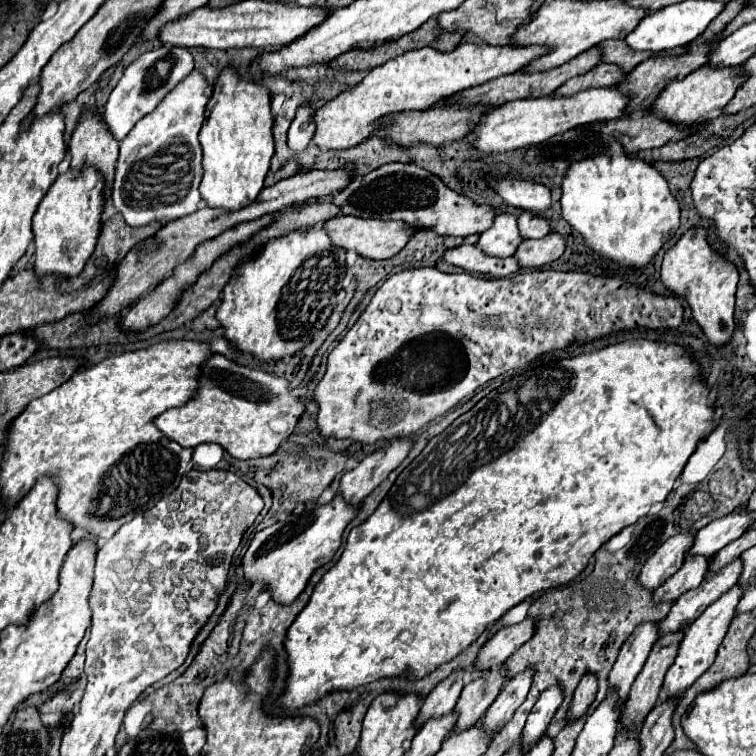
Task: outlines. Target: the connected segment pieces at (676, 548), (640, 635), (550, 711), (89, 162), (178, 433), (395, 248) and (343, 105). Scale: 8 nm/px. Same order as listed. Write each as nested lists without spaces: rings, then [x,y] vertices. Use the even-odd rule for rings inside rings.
[[[678,534],[678,536],[672,536],[668,542],[664,542],[662,548],[658,548],[640,570],[638,584],[650,592],[662,586],[676,572],[676,568],[684,564],[684,558],[692,546],[692,540],[694,540],[692,534]]]
[[[640,624],[636,632],[624,642],[624,648],[620,650],[620,656],[608,676],[610,690],[616,692],[620,698],[618,702],[626,702],[630,686],[638,672],[642,670],[652,646],[656,642],[656,624]]]
[[[552,686],[552,688],[548,688],[540,696],[540,700],[536,702],[536,706],[528,714],[526,726],[524,726],[522,736],[520,736],[520,746],[522,746],[524,752],[528,752],[540,740],[540,736],[544,736],[544,732],[546,732],[552,716],[554,716],[554,712],[558,710],[560,704],[562,704],[560,686]]]
[[[84,112],[80,124],[76,126],[70,146],[70,168],[96,168],[104,176],[104,200],[110,200],[112,182],[114,182],[114,164],[118,160],[118,142],[108,136],[104,124],[100,124],[100,116],[94,112]]]
[[[212,354],[198,366],[198,388],[196,396],[186,404],[154,418],[156,428],[184,448],[216,442],[230,456],[240,460],[268,456],[292,434],[304,412],[304,404],[290,396],[286,378],[240,366],[222,354]]]
[[[338,214],[314,228],[324,228],[336,248],[354,250],[364,258],[376,258],[376,260],[392,258],[396,252],[400,252],[400,248],[404,248],[404,244],[412,236],[406,232],[406,224],[402,224],[402,222],[384,222],[384,220],[376,220],[376,218],[364,220],[364,218],[346,216],[346,214]]]
[[[460,44],[452,52],[436,52],[434,48],[406,52],[378,68],[372,68],[360,84],[324,102],[312,118],[316,124],[312,142],[322,150],[352,148],[376,130],[376,122],[382,116],[404,110],[428,110],[430,106],[440,104],[464,88],[472,88],[498,76],[518,72],[524,64],[528,64],[528,60],[532,60],[532,56],[540,56],[540,48]]]

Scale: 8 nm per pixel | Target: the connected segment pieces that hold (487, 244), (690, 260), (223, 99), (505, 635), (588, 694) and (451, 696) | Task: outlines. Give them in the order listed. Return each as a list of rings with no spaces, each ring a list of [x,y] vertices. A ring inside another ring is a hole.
[[[498,214],[494,218],[494,224],[480,234],[478,248],[496,258],[508,258],[516,252],[518,244],[522,242],[518,228],[516,228],[516,216],[514,214]]]
[[[702,228],[698,230],[688,230],[666,254],[664,254],[664,262],[662,262],[662,284],[678,298],[684,298],[690,308],[692,308],[692,316],[694,320],[700,324],[704,336],[708,338],[710,344],[714,346],[722,346],[724,342],[720,342],[720,338],[732,338],[734,334],[734,302],[736,302],[736,286],[738,286],[738,270],[726,262],[724,258],[720,258],[708,244],[706,240],[706,232]]]
[[[226,68],[214,86],[198,140],[204,152],[200,194],[206,206],[234,212],[252,204],[264,188],[264,178],[274,156],[268,90],[254,82],[240,80],[234,70]]]
[[[524,620],[520,624],[500,628],[478,652],[474,660],[474,668],[480,672],[488,672],[492,666],[500,666],[506,658],[510,658],[524,642],[530,640],[534,632],[534,620]]]
[[[588,674],[588,676],[584,676],[580,680],[580,684],[578,684],[578,688],[574,692],[574,698],[572,698],[570,706],[568,706],[568,716],[566,716],[568,722],[574,722],[578,716],[582,718],[586,714],[588,706],[596,698],[596,688],[598,688],[598,684],[596,684],[596,678],[592,674]]]
[[[452,672],[446,680],[442,680],[426,698],[418,718],[416,718],[416,726],[420,728],[422,724],[426,724],[432,718],[442,718],[446,714],[450,714],[454,710],[454,704],[462,692],[462,672]]]

